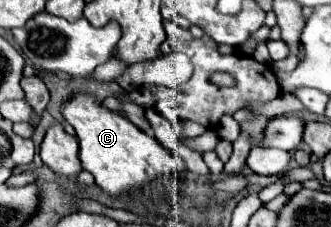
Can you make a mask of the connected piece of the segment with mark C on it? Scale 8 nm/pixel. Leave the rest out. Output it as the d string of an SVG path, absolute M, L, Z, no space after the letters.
M76 93L62 103L62 115L66 123L76 129L82 169L90 171L96 183L110 195L122 195L130 189L138 189L144 183L154 181L160 175L170 175L182 169L180 159L162 147L154 137L140 131L126 117L102 107L102 103L92 95Z

